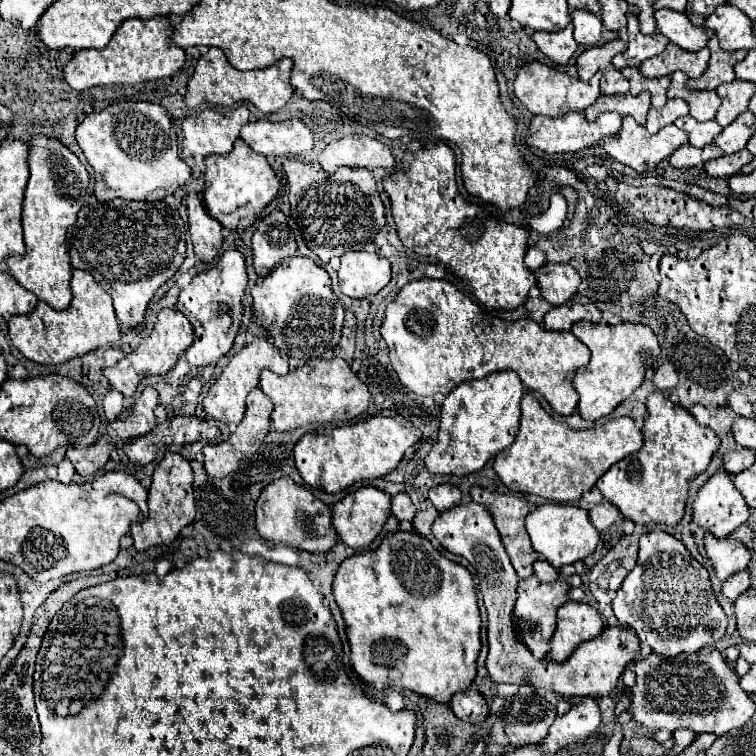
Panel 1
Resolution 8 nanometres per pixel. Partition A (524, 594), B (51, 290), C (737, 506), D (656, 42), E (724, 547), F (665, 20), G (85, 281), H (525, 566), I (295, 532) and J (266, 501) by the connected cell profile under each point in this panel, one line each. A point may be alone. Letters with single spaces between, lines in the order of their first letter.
A
B
C
D
E
F
G
H
I J

